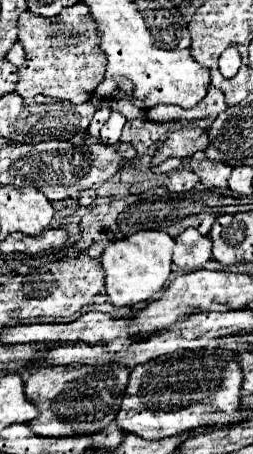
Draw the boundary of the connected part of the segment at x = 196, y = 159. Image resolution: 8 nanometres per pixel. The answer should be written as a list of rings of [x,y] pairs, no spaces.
[[[197,151],[191,157],[189,165],[191,165],[191,171],[197,173],[199,179],[205,185],[227,189],[227,179],[231,175],[231,167],[229,165],[223,165],[223,163],[217,163],[217,161],[209,161],[203,151]]]

